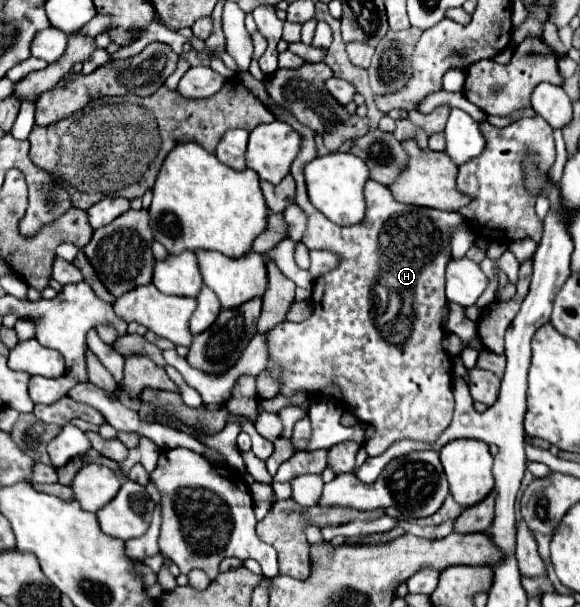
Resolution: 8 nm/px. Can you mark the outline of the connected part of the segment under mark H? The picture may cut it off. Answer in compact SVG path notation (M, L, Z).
M271 105L273 109L281 109L281 121L285 121L287 125L291 125L303 139L301 143L301 149L299 149L299 155L295 157L293 165L291 165L291 175L297 183L297 195L295 195L295 203L307 213L307 229L305 229L305 237L301 239L307 249L327 249L327 251L333 251L341 257L341 265L337 269L333 269L331 273L325 273L321 275L317 281L315 281L315 287L313 287L313 315L303 321L303 323L289 323L289 321L283 321L279 323L277 327L273 327L271 331L267 331L267 349L269 349L269 361L267 361L267 371L269 375L281 383L281 389L279 393L285 395L285 397L291 397L295 395L297 391L303 391L307 395L323 395L323 397L333 397L337 399L343 409L351 411L361 423L365 425L371 425L375 429L375 435L369 437L365 441L365 449L367 449L367 455L369 457L377 457L379 453L383 453L391 443L399 441L399 439L425 439L425 441L435 441L435 437L439 437L451 423L451 417L453 417L453 409L455 409L455 401L453 401L453 373L451 373L451 359L449 355L445 353L445 349L441 347L441 339L443 339L443 307L447 303L445 299L445 265L449 263L451 259L451 249L449 249L449 239L451 239L451 229L455 229L455 225L459 225L459 221L463 221L463 217L455 211L447 213L447 211L437 211L437 209L427 209L427 207L413 207L413 205L403 205L403 203L397 203L393 197L391 197L391 191L385 187L385 185L379 185L375 181L367 181L365 185L365 219L357 225L351 225L351 227L341 227L341 225L333 225L323 213L319 213L309 197L307 197L307 191L305 191L305 181L303 181L303 163L311 161L317 157L317 151L315 151L315 131L301 125L285 107L279 107L279 105Z

